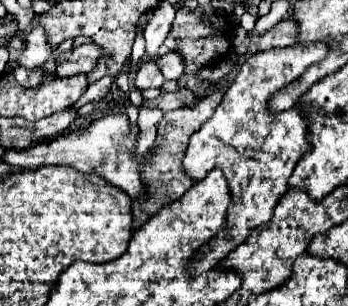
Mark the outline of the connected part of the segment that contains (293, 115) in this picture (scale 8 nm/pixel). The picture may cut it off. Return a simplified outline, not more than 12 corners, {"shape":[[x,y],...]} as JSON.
{"shape":[[308,42],[248,54],[182,160],[222,166],[226,230],[190,262],[216,266],[270,222],[308,152],[300,104],[268,100],[320,62]]}

